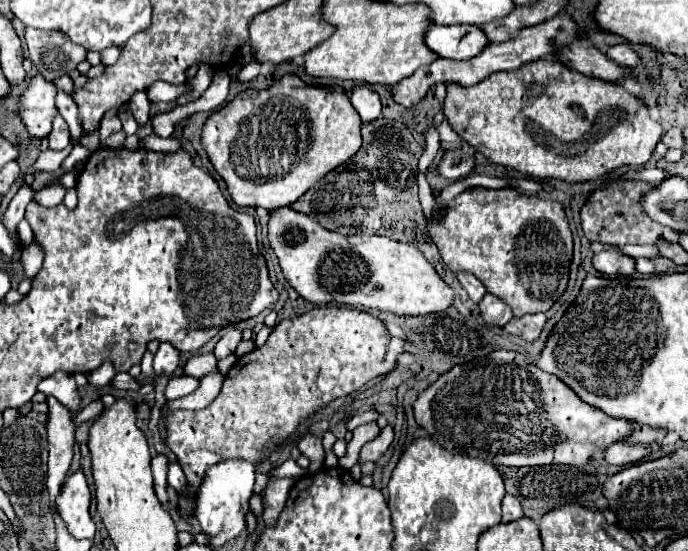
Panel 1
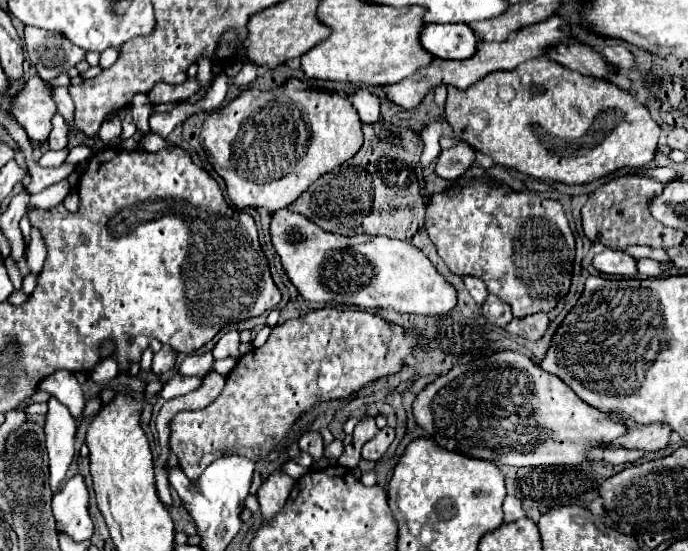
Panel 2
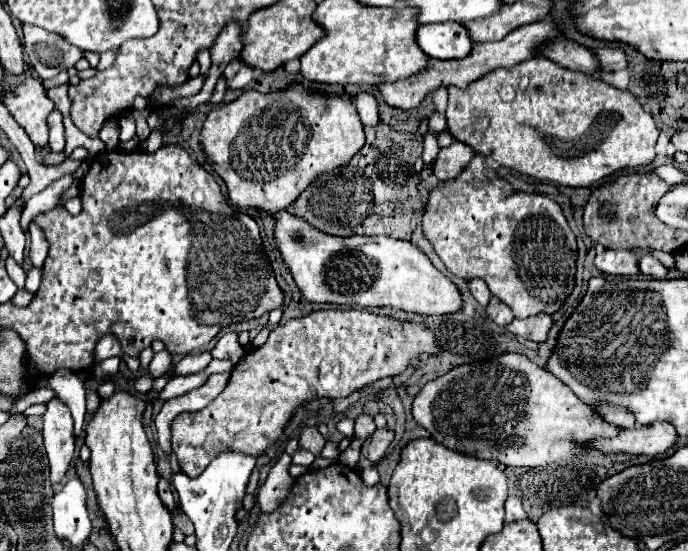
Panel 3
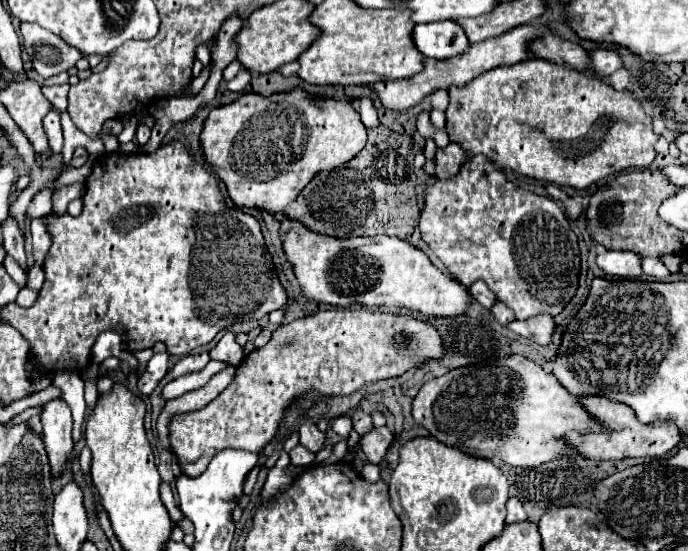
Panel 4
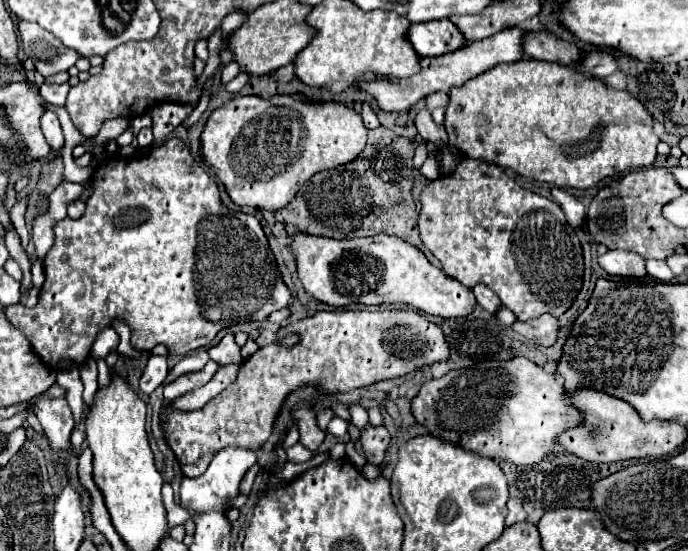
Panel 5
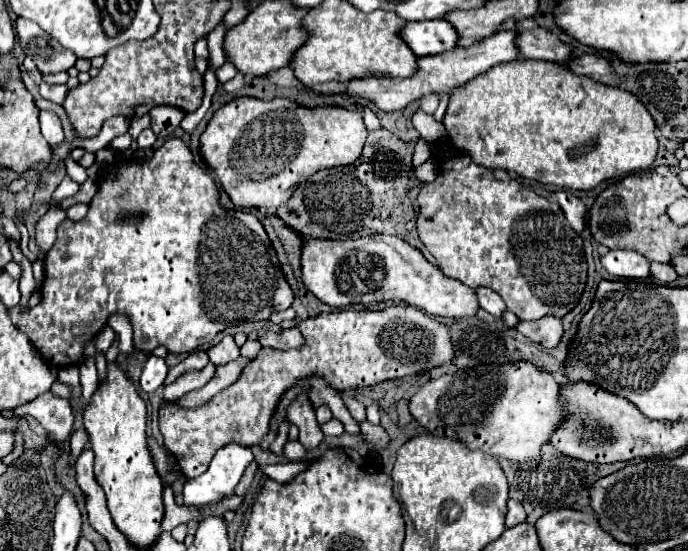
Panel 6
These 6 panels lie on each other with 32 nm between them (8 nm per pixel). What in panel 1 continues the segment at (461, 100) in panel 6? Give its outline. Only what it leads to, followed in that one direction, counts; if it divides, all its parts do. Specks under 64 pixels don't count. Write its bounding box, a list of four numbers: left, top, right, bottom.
[444,60,662,182]

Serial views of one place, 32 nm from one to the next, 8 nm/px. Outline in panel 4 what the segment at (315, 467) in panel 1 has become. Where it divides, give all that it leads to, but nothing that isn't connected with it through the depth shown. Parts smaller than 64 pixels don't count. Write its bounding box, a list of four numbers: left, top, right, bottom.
[300,422,324,454]

